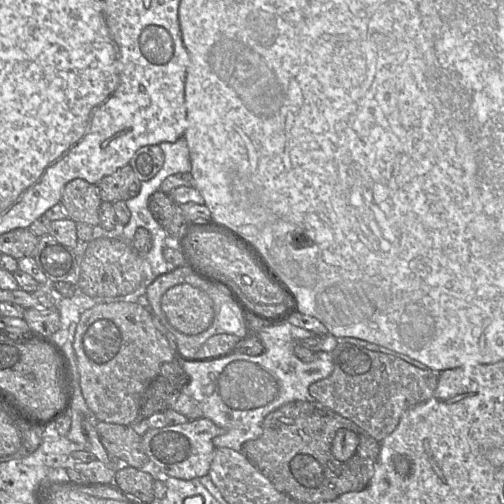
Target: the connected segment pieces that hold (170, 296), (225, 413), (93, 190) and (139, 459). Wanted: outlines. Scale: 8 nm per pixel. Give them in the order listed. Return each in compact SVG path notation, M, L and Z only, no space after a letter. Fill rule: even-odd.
M182 283L168 289L161 307L170 324L186 335L206 331L214 320L214 305L202 290Z
M277 321L259 332L258 337L265 348L260 355L236 354L203 363L181 361L182 368L189 375L189 383L183 393L200 404L203 417L222 429L222 434L213 439L215 448L241 451L245 442L261 436L263 421L269 413L295 401L315 402L309 393L309 386L331 375L333 357L329 352L320 351L314 352L313 361L303 362L294 353L302 339L313 335L316 334L288 321Z
M73 179L65 185L60 203L65 208L68 218L74 222L100 225L99 208L102 198L97 184Z
M98 421L96 430L102 445L117 462L140 469L150 460L144 452L142 436L130 425Z

